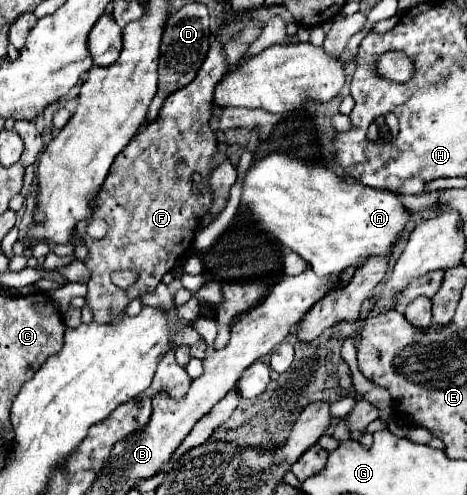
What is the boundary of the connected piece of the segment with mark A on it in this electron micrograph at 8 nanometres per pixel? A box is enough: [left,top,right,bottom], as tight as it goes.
[239,152,407,278]

